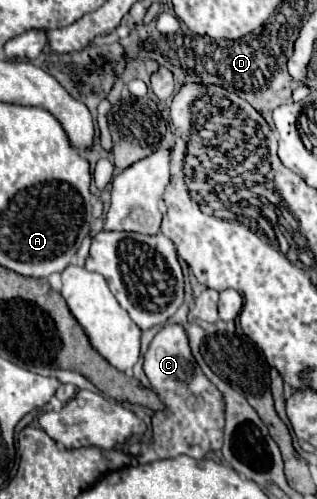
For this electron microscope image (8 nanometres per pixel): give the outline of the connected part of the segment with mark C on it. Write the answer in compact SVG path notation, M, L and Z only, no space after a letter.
M167 323L149 343L143 357L143 371L151 383L151 389L159 395L165 409L155 411L151 417L153 443L133 445L129 453L139 463L171 459L177 455L189 455L193 459L203 459L209 451L217 451L223 445L223 425L225 425L225 401L219 389L205 377L201 367L189 349L189 337L183 325Z

